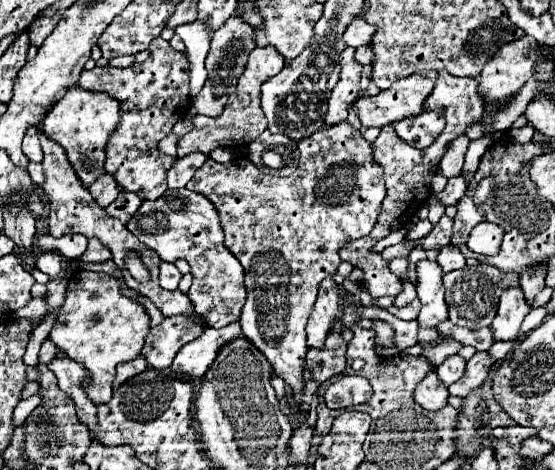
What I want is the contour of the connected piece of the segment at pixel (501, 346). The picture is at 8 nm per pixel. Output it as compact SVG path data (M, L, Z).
M514 338L514 340L510 340L510 342L496 342L496 344L490 348L490 356L498 358L498 360L504 360L504 358L512 352L512 348L516 346L516 342L518 342L518 338Z

